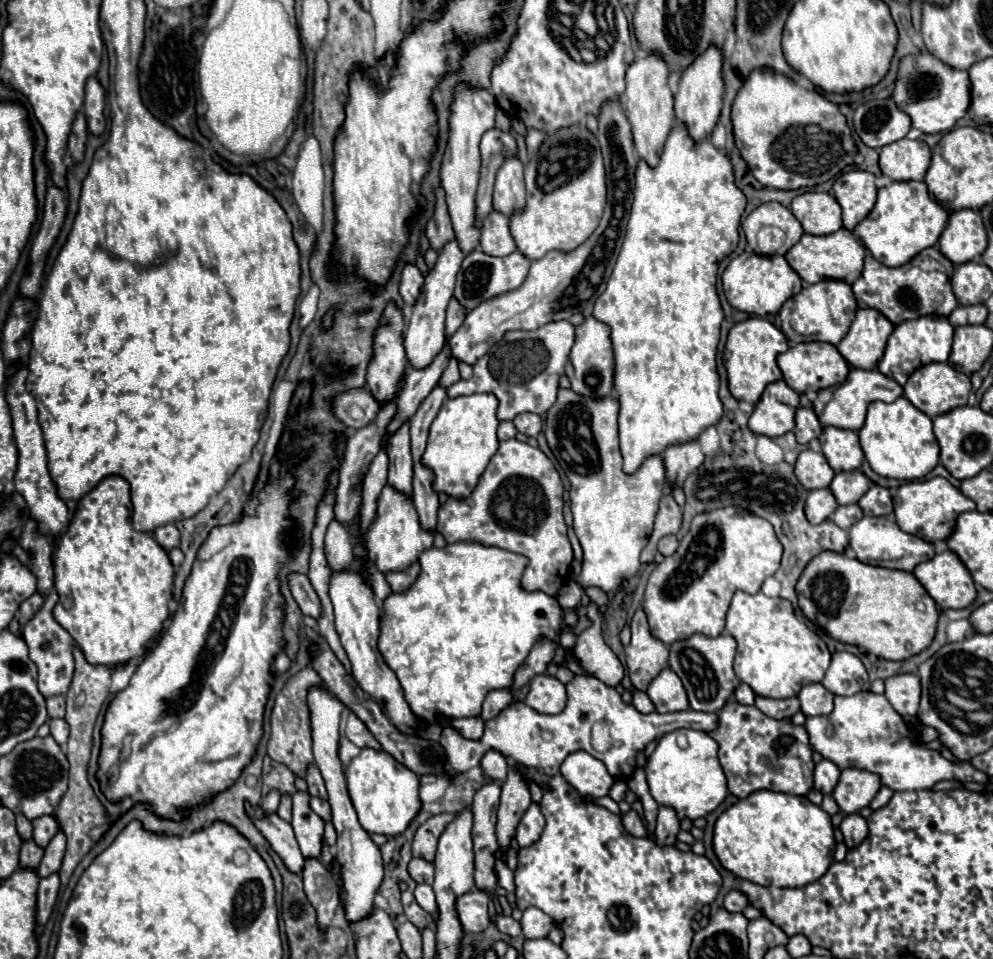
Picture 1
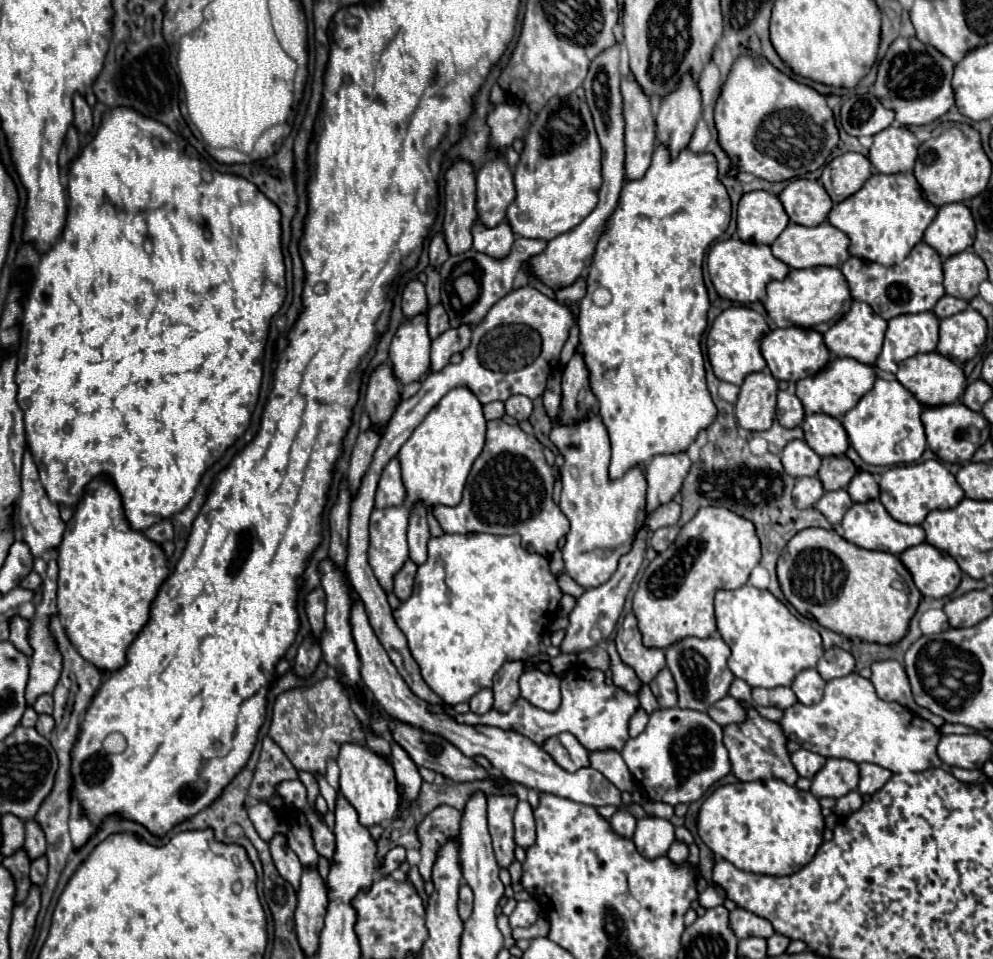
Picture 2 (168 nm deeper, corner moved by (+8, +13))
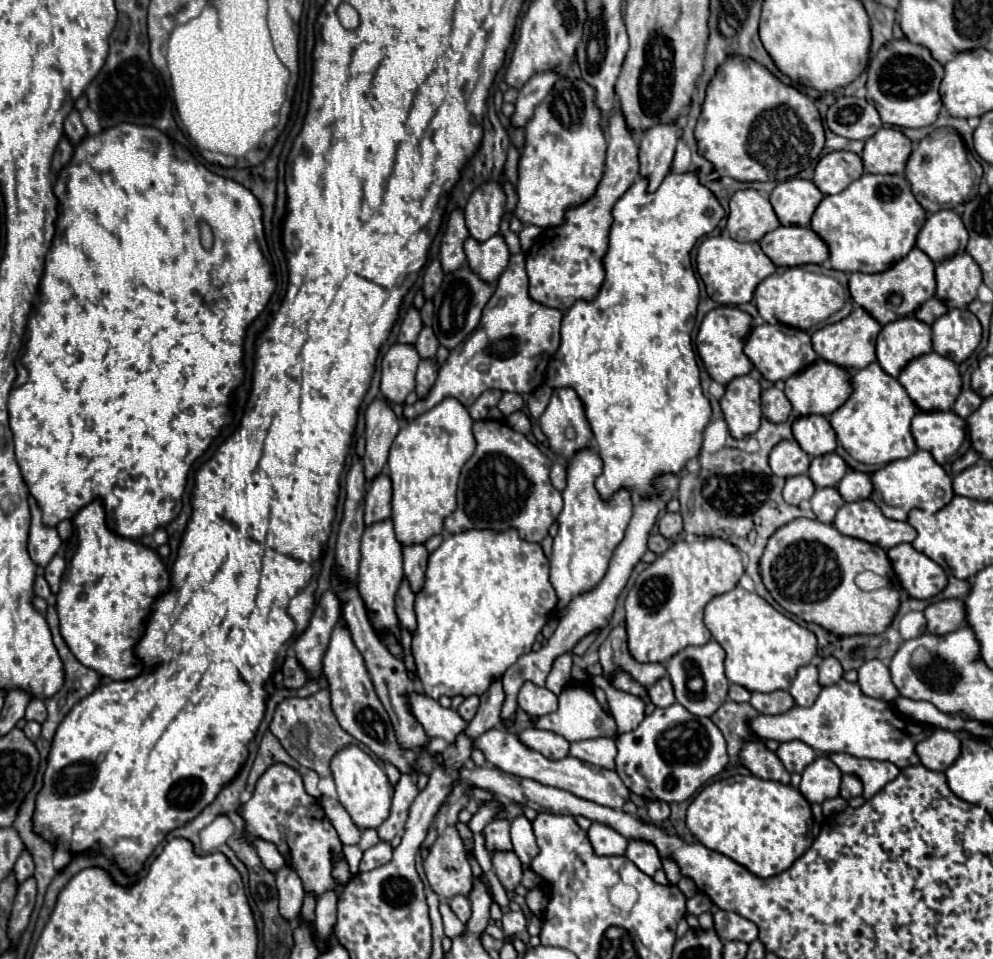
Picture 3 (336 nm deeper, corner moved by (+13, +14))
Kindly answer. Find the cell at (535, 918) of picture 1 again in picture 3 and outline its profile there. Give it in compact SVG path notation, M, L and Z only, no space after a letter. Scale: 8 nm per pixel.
M509 910L507 914L503 914L501 918L503 922L503 930L507 936L513 936L513 934L519 934L521 930L525 930L527 926L527 916L523 910Z

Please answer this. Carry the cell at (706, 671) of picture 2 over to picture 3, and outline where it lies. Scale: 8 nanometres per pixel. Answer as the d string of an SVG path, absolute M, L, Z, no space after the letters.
M711 640L703 646L687 646L665 662L669 678L675 688L675 698L679 704L691 710L691 714L711 716L725 702L729 680L723 670L723 660L725 660L725 650L715 640Z

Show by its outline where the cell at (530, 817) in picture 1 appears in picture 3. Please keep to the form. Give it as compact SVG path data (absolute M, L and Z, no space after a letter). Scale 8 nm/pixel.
M523 814L513 818L511 822L511 842L513 842L513 850L519 856L523 868L529 868L529 862L531 858L535 858L535 854L539 854L539 848L535 842L531 822Z

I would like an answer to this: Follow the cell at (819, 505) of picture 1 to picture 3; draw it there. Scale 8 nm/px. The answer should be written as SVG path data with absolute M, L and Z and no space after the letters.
M801 474L801 476L791 476L785 482L783 488L783 498L787 504L799 506L803 500L809 500L815 494L815 484L809 476Z

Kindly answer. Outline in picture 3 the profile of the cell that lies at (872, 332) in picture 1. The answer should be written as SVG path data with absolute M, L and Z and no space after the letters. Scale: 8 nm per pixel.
M855 306L845 320L839 320L835 324L829 324L817 330L813 334L813 348L827 362L835 362L847 370L861 370L871 362L875 362L875 338L879 330L881 330L881 324L875 318L871 318L867 310L863 310L861 306Z

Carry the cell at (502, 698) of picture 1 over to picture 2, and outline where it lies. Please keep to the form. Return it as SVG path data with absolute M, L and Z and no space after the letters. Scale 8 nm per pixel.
M482 689L470 699L470 711L476 715L484 715L486 711L492 709L492 701L494 701L492 689Z

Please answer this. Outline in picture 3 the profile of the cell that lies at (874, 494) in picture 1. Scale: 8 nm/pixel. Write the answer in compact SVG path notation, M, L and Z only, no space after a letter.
M849 470L843 480L837 486L839 494L843 496L845 502L857 502L857 500L867 500L871 496L873 484L869 474L857 472L857 470Z

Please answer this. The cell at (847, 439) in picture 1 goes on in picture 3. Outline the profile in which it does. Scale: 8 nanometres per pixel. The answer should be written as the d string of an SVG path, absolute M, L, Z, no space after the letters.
M801 416L793 422L793 436L809 456L823 456L835 452L837 434L825 416Z

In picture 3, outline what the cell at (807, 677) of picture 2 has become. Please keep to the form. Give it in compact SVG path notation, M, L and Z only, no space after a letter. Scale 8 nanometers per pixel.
M813 664L801 666L789 688L789 694L795 698L795 704L811 706L817 700L819 692L821 692L821 684L817 682L817 668Z

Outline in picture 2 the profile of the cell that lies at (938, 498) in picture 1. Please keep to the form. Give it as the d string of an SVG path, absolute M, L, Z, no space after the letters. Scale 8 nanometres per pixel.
M936 459L912 465L896 465L880 479L880 501L886 511L900 523L920 525L932 509L952 509L964 499L964 491L956 477Z

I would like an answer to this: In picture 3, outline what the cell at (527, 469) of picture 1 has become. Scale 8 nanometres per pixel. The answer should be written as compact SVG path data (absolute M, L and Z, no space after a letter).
M479 420L473 424L473 434L477 448L461 470L457 508L445 518L445 530L455 534L471 528L515 528L521 540L541 542L563 510L561 492L557 492L549 482L551 460L523 434L511 430L505 422Z

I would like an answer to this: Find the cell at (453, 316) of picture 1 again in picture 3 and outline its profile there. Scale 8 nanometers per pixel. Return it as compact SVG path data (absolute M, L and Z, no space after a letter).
M423 326L423 330L419 332L419 338L415 342L415 348L417 348L421 358L433 358L437 354L439 340L437 340L437 336L435 336L431 326Z

